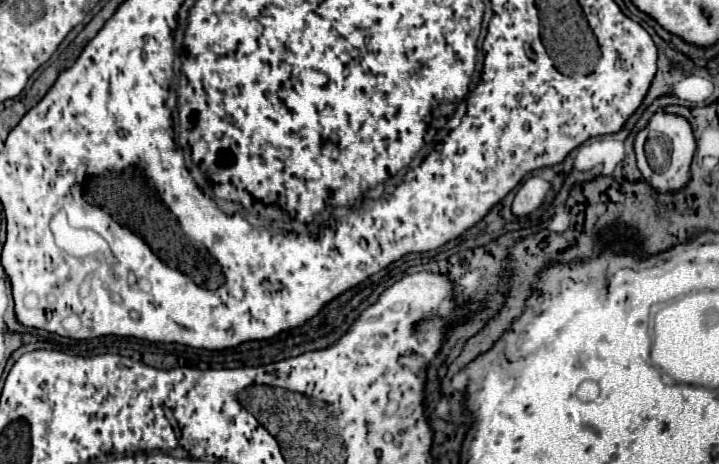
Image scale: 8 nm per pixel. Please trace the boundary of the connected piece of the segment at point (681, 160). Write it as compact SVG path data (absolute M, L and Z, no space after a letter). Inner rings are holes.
M658 110L652 114L650 122L644 126L644 130L636 132L634 138L634 152L638 160L638 168L646 182L650 182L660 192L680 190L690 180L690 162L696 150L692 126L684 116L670 114L664 110Z

